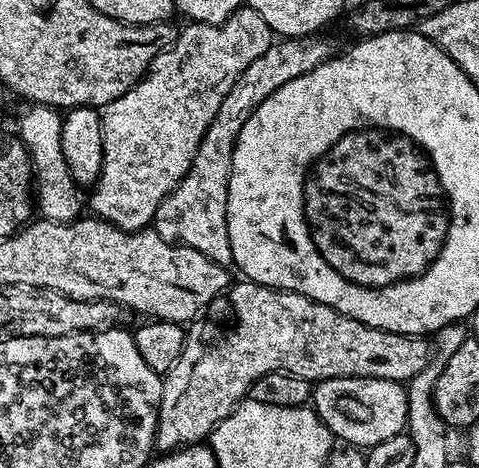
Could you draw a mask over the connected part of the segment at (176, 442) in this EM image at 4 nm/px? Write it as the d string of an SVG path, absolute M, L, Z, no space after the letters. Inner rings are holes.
M240 280L240 283L233 285L227 291L226 299L232 305L232 318L236 323L223 334L222 331L216 330L216 326L212 322L204 322L205 320L196 320L187 327L184 336L184 347L182 348L182 356L178 356L178 360L174 364L174 368L170 368L167 374L163 375L162 381L162 400L160 401L160 415L156 421L156 440L155 449L160 452L171 452L179 450L181 446L191 446L200 444L211 435L212 430L223 418L232 413L241 402L245 401L246 395L252 386L252 382L258 380L259 377L271 370L283 370L286 373L293 373L294 376L308 379L312 384L325 382L328 378L381 378L382 380L390 380L406 384L411 378L416 376L418 372L422 372L422 368L428 366L430 359L433 357L434 350L430 345L427 337L418 334L395 334L394 332L386 332L379 330L373 326L362 324L358 320L354 320L345 314L339 314L332 306L327 306L321 302L310 300L301 294L292 294L288 290L272 290L268 286L260 286L256 282Z

